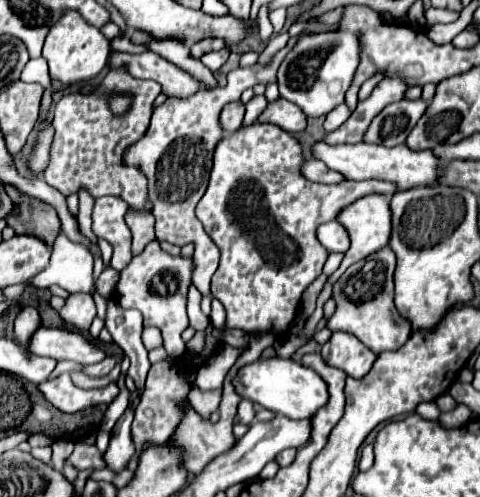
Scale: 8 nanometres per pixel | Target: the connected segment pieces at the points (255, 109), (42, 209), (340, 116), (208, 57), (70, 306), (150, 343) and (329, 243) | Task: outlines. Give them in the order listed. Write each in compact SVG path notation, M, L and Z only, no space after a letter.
M262 94L262 96L254 96L248 104L246 104L246 116L244 116L244 126L246 124L252 124L252 122L256 122L256 118L258 118L258 114L266 108L266 104L268 104L268 100L266 100L266 96Z
M10 184L4 186L14 202L14 208L20 208L18 214L12 210L4 218L6 224L12 226L16 234L38 234L38 238L46 240L48 244L54 244L54 238L60 232L60 220L56 210L38 198L22 194Z
M346 104L336 106L330 114L326 114L326 122L324 122L326 132L332 132L332 130L340 128L340 126L350 118L350 114L352 114L352 110L350 110Z
M222 48L220 52L208 52L208 54L204 54L200 60L202 60L212 72L216 72L216 70L224 64L224 56L220 56L220 54L230 54L230 50Z
M70 294L58 312L62 320L80 332L86 332L96 316L96 304L90 294Z
M154 326L145 327L142 332L142 341L146 350L152 350L152 348L162 346L162 336L160 336L160 330L158 330L158 328L154 328Z
M336 220L320 224L316 230L316 236L328 252L346 252L350 246L346 230Z

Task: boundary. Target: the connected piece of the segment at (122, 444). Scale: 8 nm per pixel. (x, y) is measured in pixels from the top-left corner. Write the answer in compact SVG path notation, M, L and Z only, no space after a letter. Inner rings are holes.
M132 398L132 404L128 406L128 410L122 414L122 418L116 422L112 436L110 436L110 444L108 450L104 452L104 462L106 468L112 472L122 472L126 470L128 462L132 460L136 448L132 442L132 434L130 434L130 426L132 426L132 418L134 418L134 404L138 404L136 398Z

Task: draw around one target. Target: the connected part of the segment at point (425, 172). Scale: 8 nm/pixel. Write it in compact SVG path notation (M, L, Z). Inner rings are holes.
M318 140L312 144L312 156L322 160L330 170L340 172L346 180L368 180L368 178L388 180L388 182L396 182L400 190L408 190L412 186L436 184L438 168L440 168L440 160L430 150L414 152L406 144L400 144L394 148L386 148L386 146L378 146L378 144L366 144L366 142L332 146L332 144L326 144L324 140Z

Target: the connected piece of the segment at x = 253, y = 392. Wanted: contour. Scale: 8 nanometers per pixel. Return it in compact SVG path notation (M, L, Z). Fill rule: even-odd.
M260 358L252 364L246 364L238 368L236 376L232 378L234 390L248 398L250 402L274 412L288 416L292 420L300 418L312 418L318 408L322 408L328 402L328 388L326 382L310 368L302 366L300 362L294 362L290 358Z

